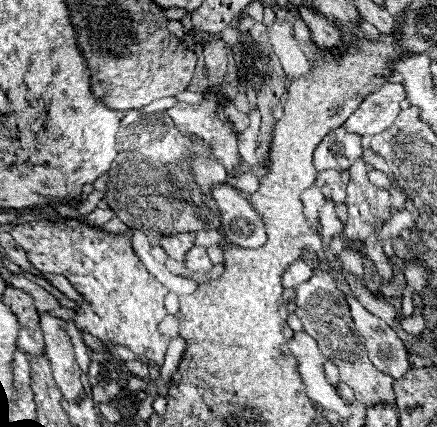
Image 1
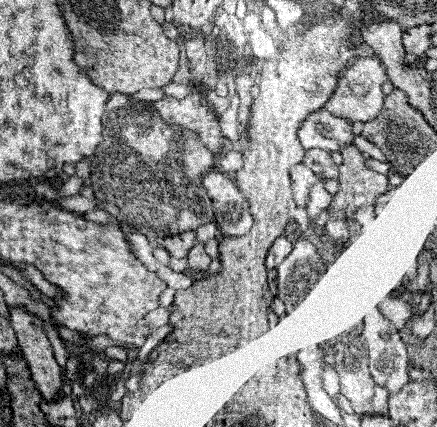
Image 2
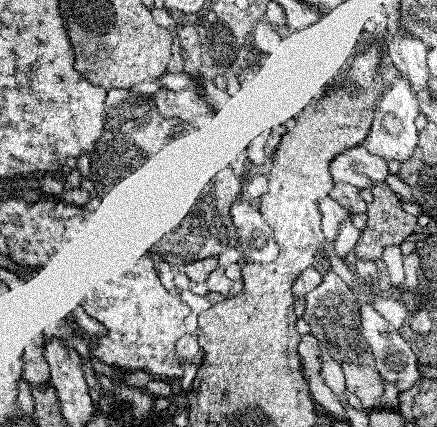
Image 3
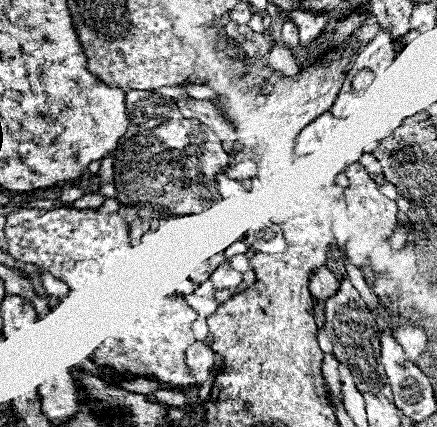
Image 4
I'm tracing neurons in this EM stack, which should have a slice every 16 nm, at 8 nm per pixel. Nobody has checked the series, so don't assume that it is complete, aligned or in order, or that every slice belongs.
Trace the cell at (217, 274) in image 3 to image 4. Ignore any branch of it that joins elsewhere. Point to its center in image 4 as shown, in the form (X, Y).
(223, 277)

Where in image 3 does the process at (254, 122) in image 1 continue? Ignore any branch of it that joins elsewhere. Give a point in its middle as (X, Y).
(256, 148)

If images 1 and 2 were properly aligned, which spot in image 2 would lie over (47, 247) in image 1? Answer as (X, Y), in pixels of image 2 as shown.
(17, 231)

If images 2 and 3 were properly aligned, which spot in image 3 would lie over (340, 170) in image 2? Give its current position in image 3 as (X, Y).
(369, 208)

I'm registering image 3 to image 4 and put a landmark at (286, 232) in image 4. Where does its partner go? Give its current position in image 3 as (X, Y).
(277, 236)

